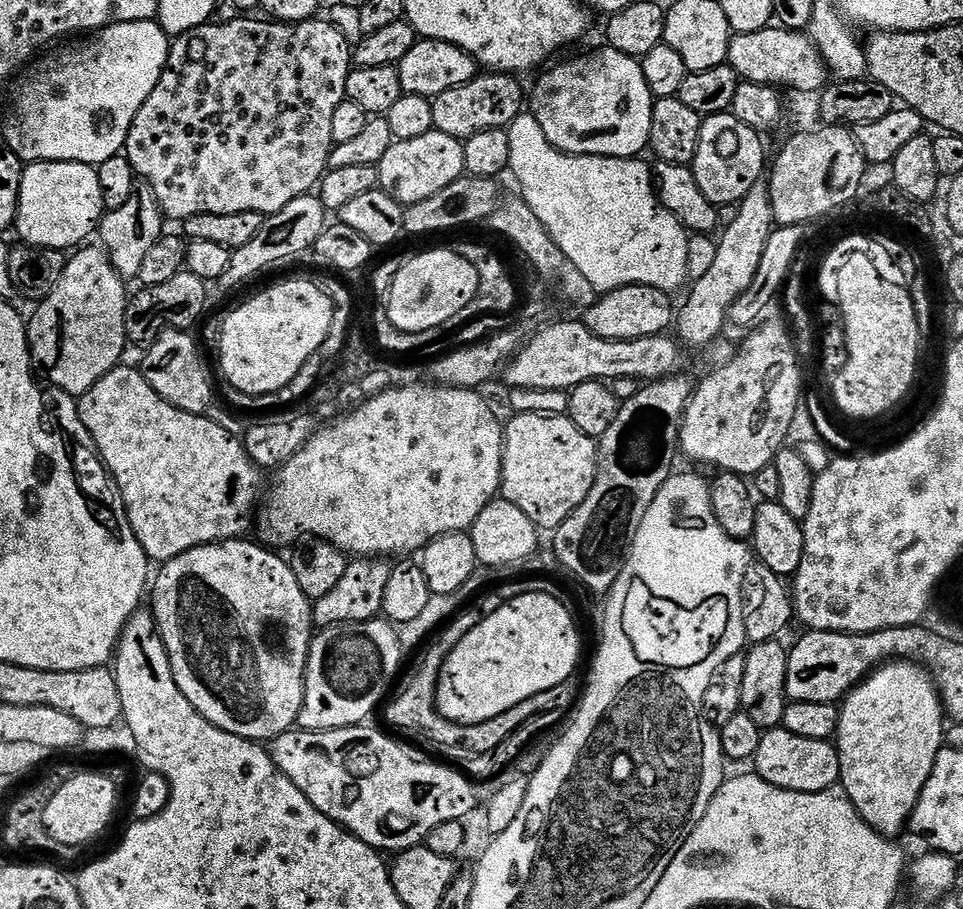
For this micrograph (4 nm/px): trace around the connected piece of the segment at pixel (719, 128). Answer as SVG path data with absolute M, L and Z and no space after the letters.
M731 111L719 112L716 116L703 117L700 126L700 141L698 142L698 150L696 151L696 159L692 161L690 168L696 178L696 188L698 189L700 195L703 196L709 204L713 206L719 206L719 204L731 204L731 206L735 205L737 202L741 201L745 195L747 195L752 187L761 183L762 178L760 178L760 175L762 175L763 172L765 175L766 164L764 168L764 144L760 140L763 140L761 133L757 132L755 128L751 128L750 126L743 124L738 117L732 115Z

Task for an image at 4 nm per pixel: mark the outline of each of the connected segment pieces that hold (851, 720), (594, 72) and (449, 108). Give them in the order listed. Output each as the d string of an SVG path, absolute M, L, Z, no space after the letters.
M888 662L884 669L873 671L863 682L856 685L851 692L843 697L842 703L838 708L836 717L836 734L834 743L837 752L840 753L840 780L842 784L848 787L847 795L850 797L853 804L856 805L864 821L876 829L877 832L889 837L896 838L903 828L909 823L912 811L916 809L916 803L920 801L922 790L926 786L926 782L930 778L930 774L936 765L936 756L940 753L941 748L945 747L944 740L944 720L946 721L946 709L939 695L933 696L912 696L912 668L908 662Z
M605 47L604 53L593 62L584 56L581 60L568 60L552 68L536 84L532 92L530 111L535 116L542 134L560 152L575 156L639 157L643 148L649 147L652 138L652 106L654 97L648 89L644 70L639 59Z
M478 74L470 82L432 100L432 126L435 131L450 134L461 142L482 130L511 125L521 111L520 84L512 74Z

